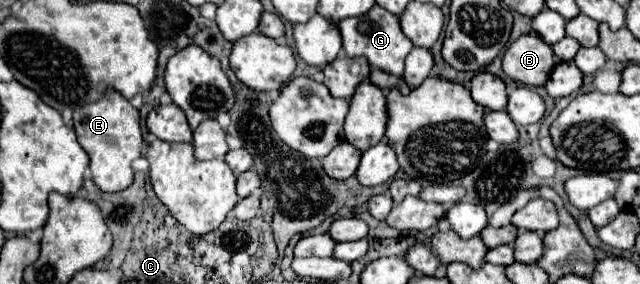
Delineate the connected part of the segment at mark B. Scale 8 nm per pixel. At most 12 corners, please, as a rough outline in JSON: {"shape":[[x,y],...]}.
{"shape":[[535,32],[503,54],[503,72],[525,86],[545,86],[555,64]]}

